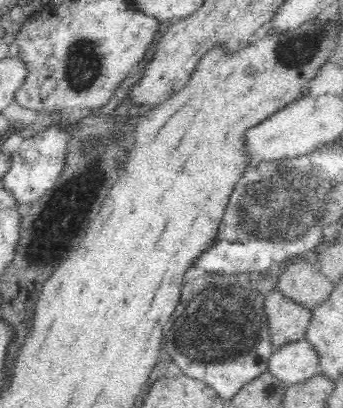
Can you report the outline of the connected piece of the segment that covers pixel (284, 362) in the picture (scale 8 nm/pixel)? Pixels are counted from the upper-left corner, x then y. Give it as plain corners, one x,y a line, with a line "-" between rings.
305,339
274,348
267,361
269,373
287,384
304,382
318,373
319,359

